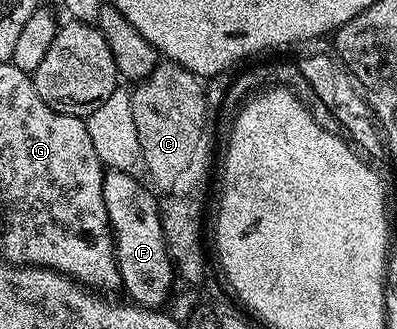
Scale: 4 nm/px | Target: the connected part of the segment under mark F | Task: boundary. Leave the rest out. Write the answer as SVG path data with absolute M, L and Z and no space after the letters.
M105 171L106 214L114 233L116 264L120 267L123 291L128 291L127 299L141 308L159 309L169 303L174 292L174 261L170 255L168 239L164 237L157 197L152 197L153 189L147 183L144 185L140 182L128 173Z

